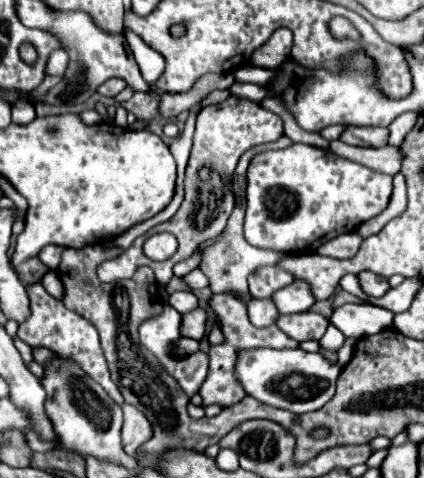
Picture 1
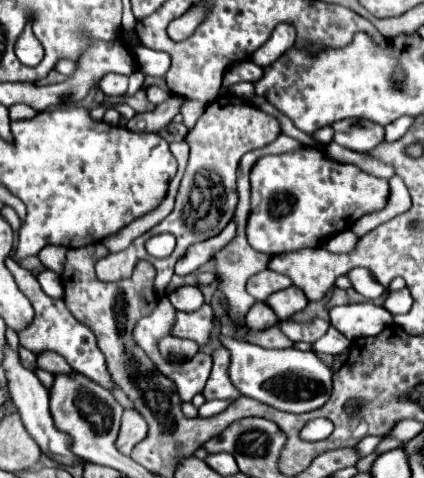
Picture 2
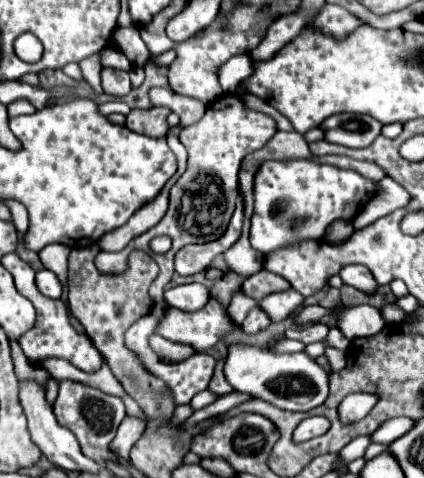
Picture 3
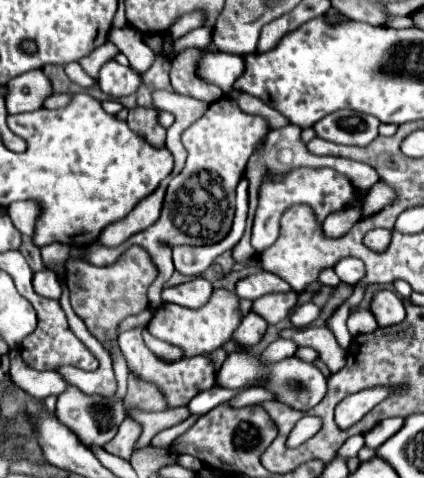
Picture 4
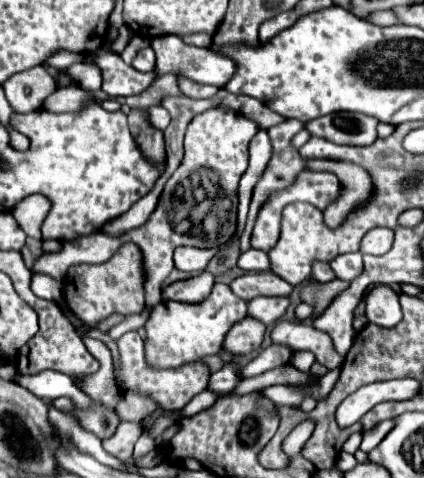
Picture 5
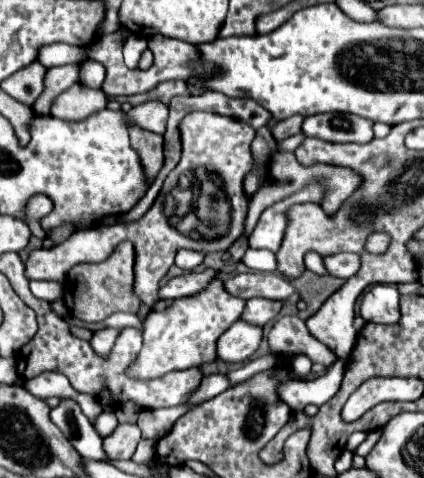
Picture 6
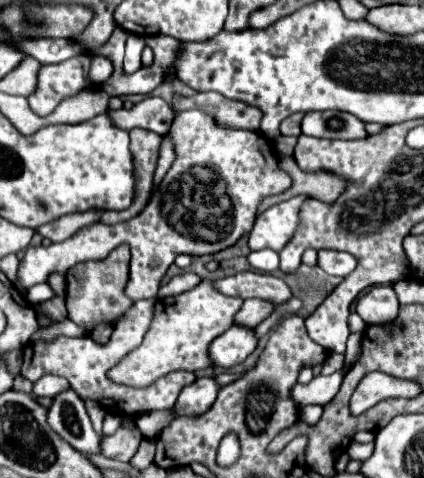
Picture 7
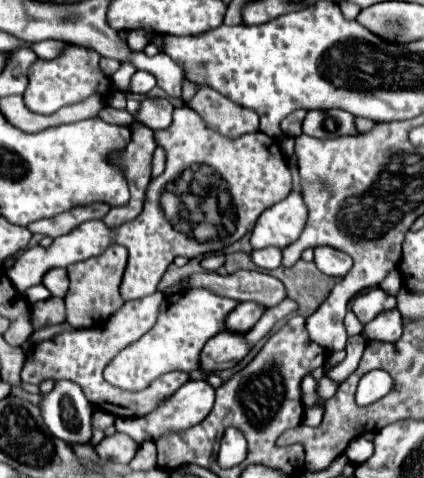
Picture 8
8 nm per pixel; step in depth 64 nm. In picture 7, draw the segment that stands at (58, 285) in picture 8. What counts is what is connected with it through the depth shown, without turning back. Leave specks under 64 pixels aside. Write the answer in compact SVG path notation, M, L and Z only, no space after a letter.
M50 274L50 278L48 278L48 284L50 284L50 288L54 290L54 294L56 296L64 296L64 292L66 292L66 280L64 280L64 274Z

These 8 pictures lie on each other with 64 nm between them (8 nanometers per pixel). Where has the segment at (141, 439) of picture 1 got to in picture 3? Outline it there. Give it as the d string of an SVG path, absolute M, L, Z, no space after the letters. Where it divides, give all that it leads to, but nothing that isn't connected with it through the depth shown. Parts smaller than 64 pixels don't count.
M126 416L118 428L116 438L110 442L110 450L114 454L118 454L120 458L128 458L130 448L140 440L140 436L144 434L144 422L138 418L130 418Z

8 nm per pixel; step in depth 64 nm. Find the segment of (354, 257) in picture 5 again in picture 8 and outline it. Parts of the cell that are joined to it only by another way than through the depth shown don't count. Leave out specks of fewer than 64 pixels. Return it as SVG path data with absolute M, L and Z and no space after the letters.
M316 246L314 264L328 276L344 276L352 268L352 258L330 246Z

